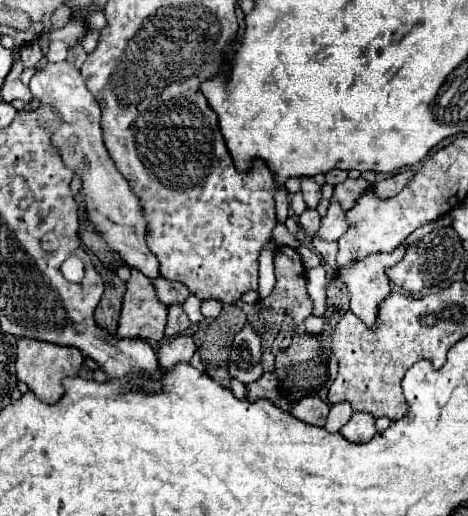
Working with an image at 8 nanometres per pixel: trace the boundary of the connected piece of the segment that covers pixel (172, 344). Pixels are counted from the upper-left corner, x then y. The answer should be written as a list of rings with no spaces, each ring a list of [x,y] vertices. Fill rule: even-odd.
[[[185,334],[163,342],[163,348],[159,350],[159,362],[167,370],[177,366],[179,362],[187,362],[187,364],[195,366],[197,370],[205,372],[205,368],[201,366],[201,358],[197,354],[197,346],[195,346],[193,338],[185,336]]]

